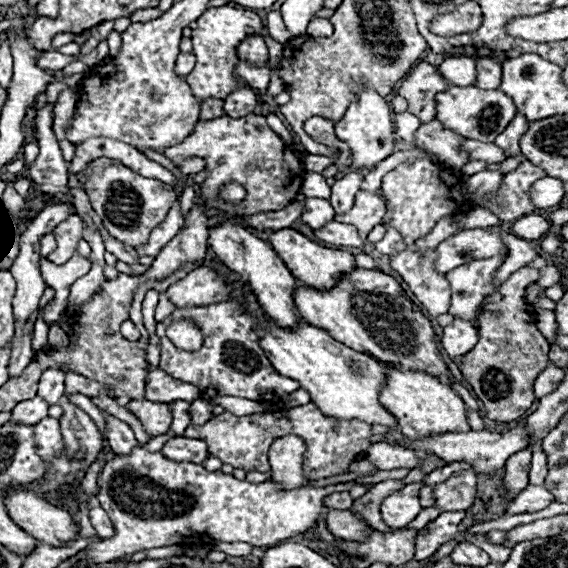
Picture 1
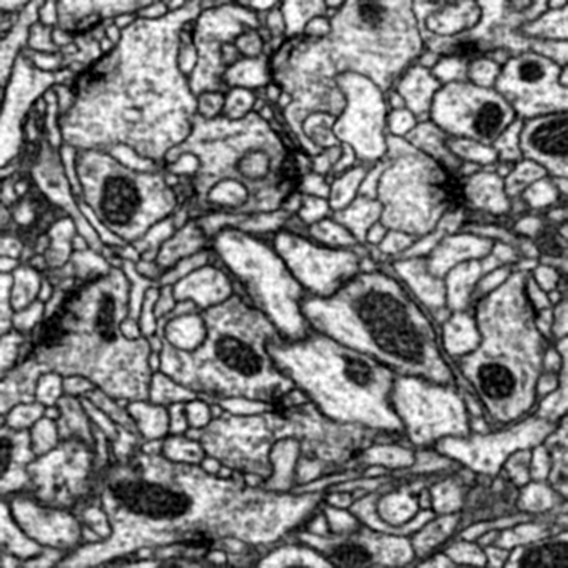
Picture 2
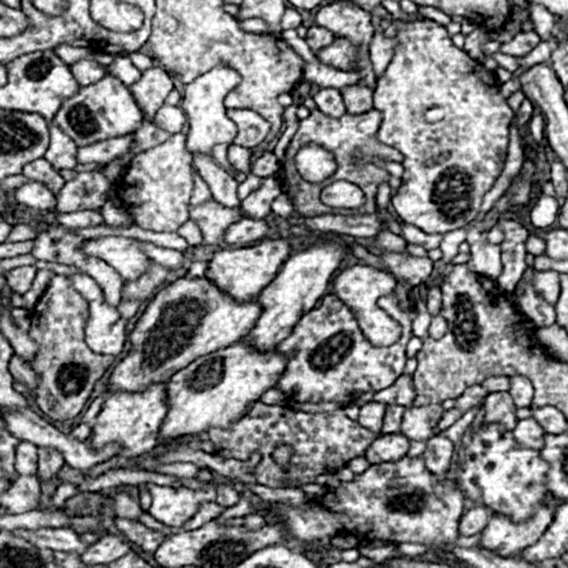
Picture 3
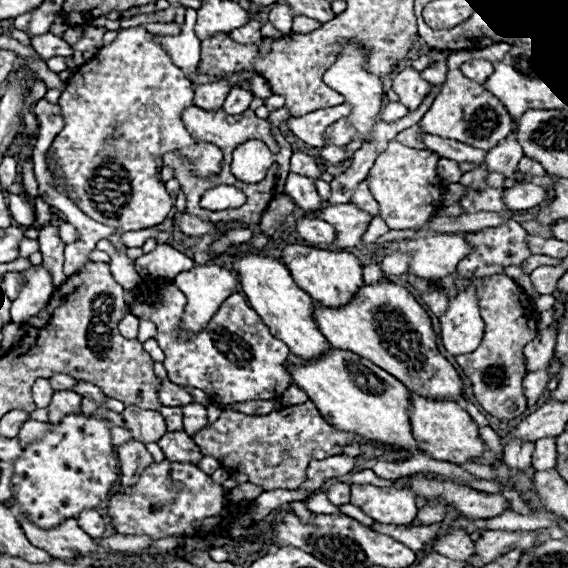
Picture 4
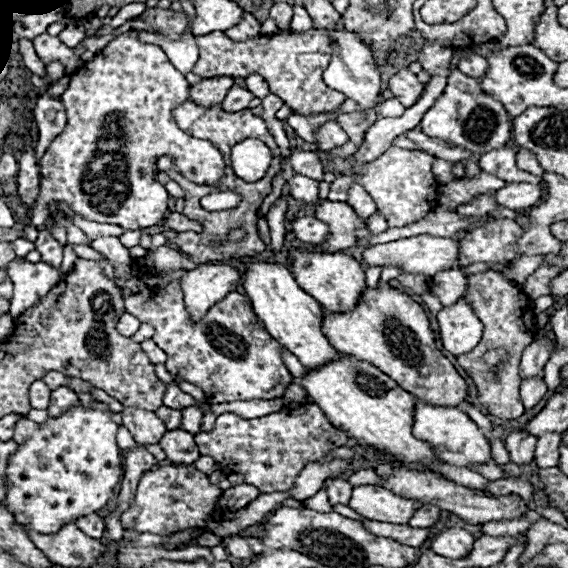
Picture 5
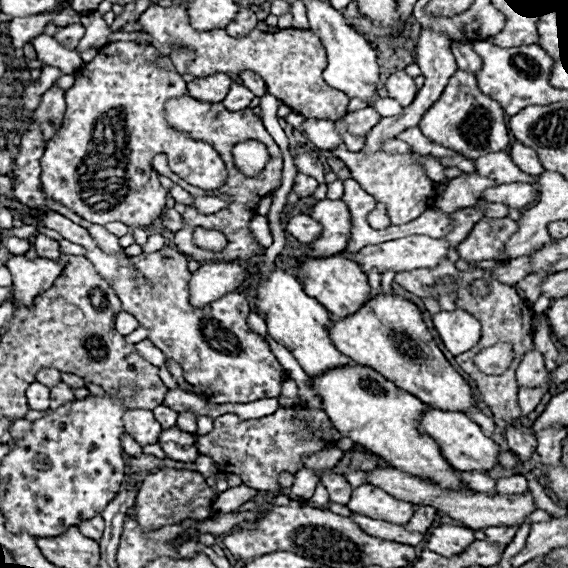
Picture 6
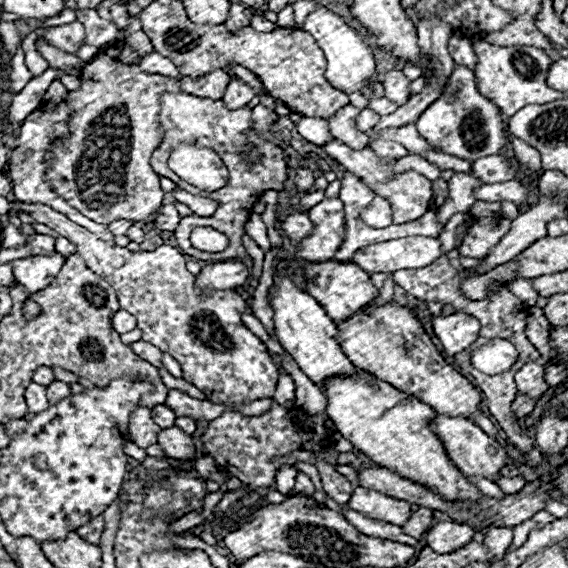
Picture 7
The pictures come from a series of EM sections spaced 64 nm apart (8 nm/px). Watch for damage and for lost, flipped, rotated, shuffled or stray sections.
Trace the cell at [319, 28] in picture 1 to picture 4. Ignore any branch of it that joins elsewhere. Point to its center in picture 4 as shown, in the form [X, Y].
[303, 26]

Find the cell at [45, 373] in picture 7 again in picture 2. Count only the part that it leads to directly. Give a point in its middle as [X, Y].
[73, 385]

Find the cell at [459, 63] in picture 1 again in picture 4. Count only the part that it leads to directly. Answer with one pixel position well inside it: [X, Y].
[436, 75]

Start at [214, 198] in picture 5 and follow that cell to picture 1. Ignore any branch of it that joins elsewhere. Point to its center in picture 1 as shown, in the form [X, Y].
[233, 193]

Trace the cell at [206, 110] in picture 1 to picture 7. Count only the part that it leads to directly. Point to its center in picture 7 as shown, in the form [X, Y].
[213, 86]

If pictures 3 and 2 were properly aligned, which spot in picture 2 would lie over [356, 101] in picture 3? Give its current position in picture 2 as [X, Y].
[211, 101]

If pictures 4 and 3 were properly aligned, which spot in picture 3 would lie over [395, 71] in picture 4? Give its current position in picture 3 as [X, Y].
[172, 71]

